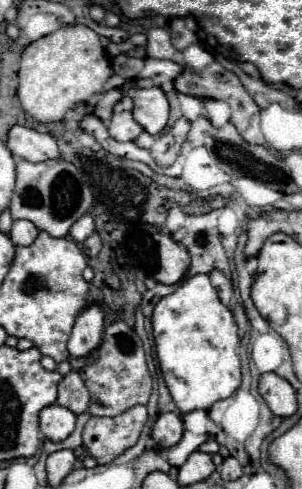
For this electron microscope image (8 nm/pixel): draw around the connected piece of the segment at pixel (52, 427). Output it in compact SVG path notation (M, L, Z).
M49 405L41 411L39 415L39 427L41 427L41 433L49 439L49 441L63 441L65 437L69 437L75 429L75 415L61 407L61 405Z

